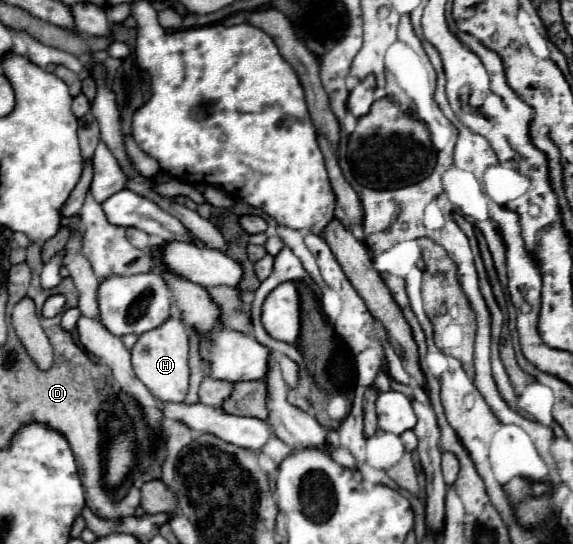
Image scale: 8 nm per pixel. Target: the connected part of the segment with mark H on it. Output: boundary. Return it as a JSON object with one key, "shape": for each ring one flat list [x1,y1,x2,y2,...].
{"shape":[[170,317,160,327,146,331,138,337,132,347,132,367,138,379,150,389,150,393,160,401,180,403,188,391,188,329,180,317]]}

